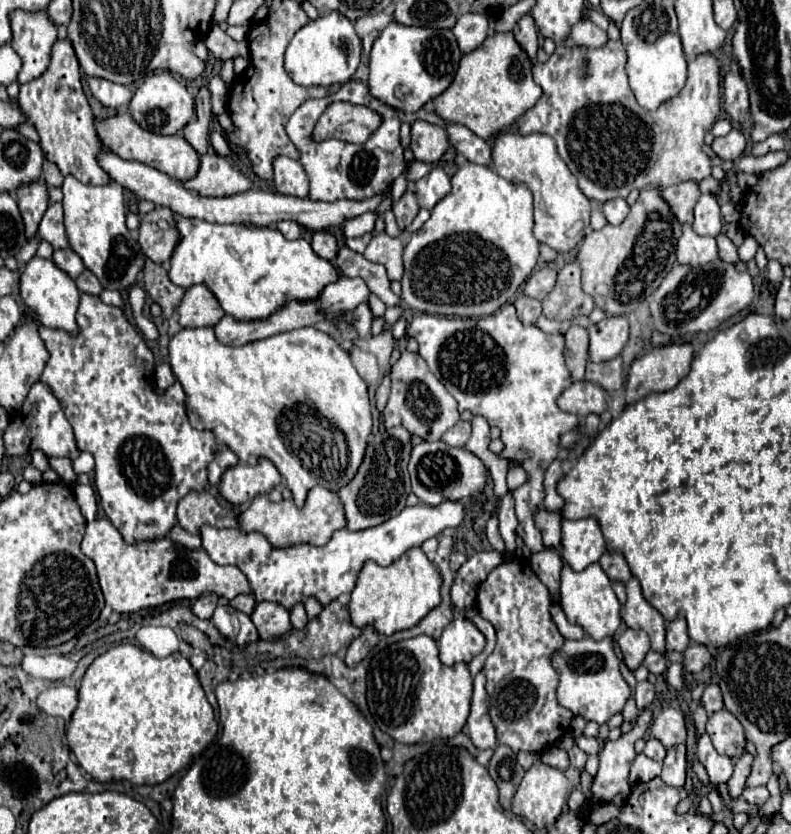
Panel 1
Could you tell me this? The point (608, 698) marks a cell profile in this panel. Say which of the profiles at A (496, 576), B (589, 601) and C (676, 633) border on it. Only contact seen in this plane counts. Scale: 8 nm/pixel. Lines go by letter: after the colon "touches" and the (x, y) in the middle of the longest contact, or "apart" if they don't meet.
A: touches (558, 681)
B: touches (595, 638)
C: apart

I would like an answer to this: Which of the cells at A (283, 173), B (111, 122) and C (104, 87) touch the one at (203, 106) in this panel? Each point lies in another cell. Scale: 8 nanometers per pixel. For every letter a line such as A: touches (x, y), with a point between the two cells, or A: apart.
A: apart
B: touches (190, 144)
C: apart

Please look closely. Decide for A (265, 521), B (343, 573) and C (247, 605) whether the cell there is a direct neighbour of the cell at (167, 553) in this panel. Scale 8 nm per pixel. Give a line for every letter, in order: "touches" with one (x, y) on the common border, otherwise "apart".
A: apart
B: touches (232, 566)
C: touches (240, 594)

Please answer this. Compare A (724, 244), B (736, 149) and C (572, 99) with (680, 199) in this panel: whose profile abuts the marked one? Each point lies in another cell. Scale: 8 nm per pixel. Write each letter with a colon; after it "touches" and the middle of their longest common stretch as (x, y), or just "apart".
A: apart
B: apart
C: touches (678, 183)

